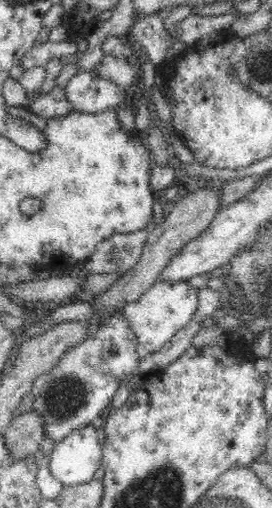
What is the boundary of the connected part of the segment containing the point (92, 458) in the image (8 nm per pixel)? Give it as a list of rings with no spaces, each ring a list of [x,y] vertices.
[[[92,424],[73,430],[62,441],[49,448],[49,470],[62,486],[90,482],[100,468],[103,452],[96,427],[96,424]]]

